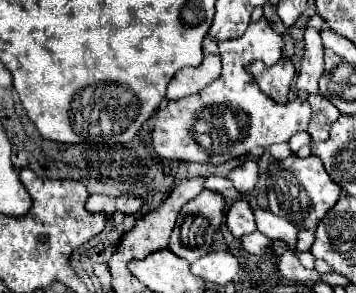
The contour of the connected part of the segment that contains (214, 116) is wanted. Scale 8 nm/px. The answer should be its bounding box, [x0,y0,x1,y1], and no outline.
[152,18,312,164]

